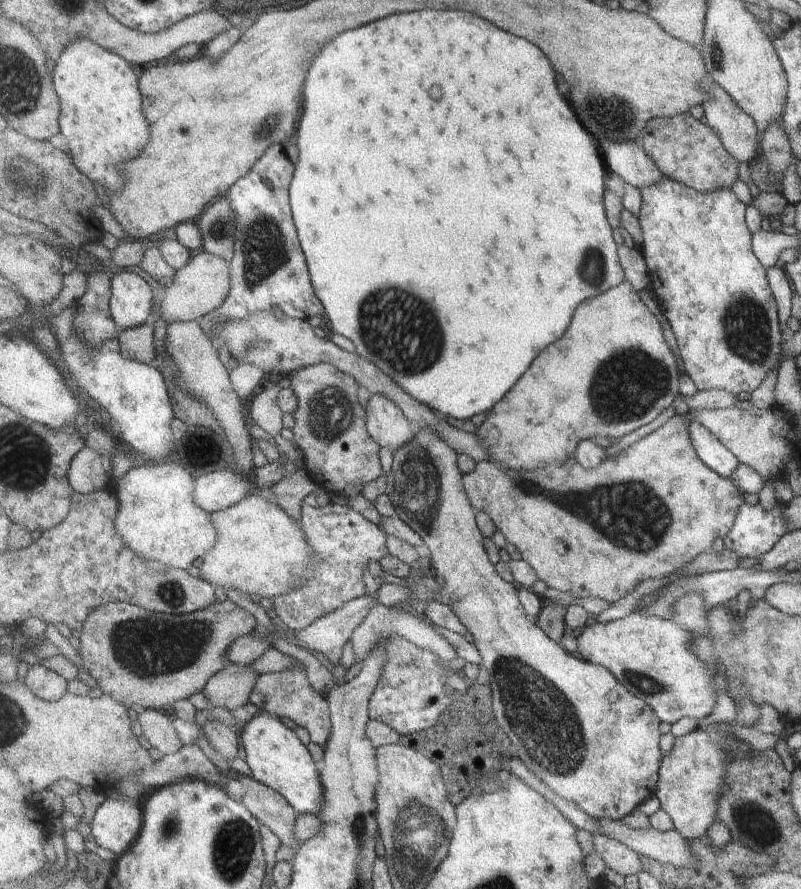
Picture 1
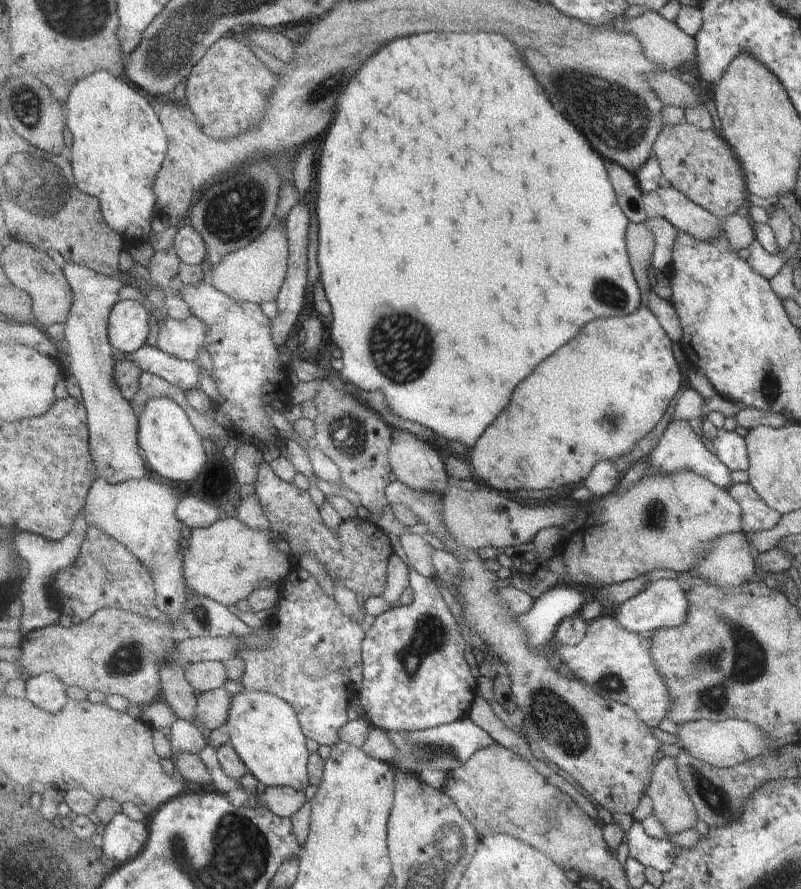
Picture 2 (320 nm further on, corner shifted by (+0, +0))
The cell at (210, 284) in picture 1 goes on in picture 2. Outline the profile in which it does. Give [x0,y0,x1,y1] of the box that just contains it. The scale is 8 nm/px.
[211,218,289,304]

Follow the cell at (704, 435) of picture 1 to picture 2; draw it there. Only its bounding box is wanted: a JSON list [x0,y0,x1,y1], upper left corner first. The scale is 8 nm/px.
[711,425,748,470]

